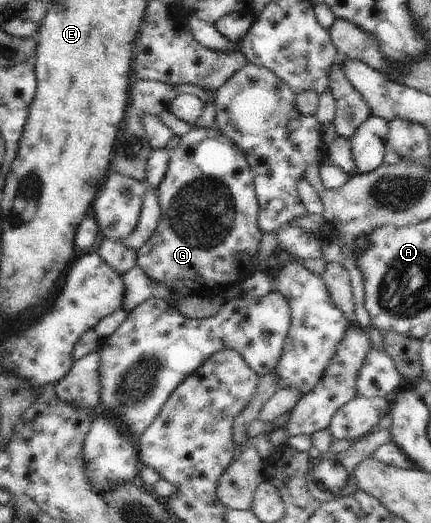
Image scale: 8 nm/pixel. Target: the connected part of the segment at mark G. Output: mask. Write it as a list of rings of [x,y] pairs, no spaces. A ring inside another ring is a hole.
[[[193,127],[170,152],[164,179],[157,187],[161,209],[158,227],[136,252],[136,263],[152,281],[176,292],[170,297],[173,302],[194,295],[218,297],[224,289],[242,283],[261,268],[256,253],[263,233],[257,222],[259,205],[254,176],[242,150],[218,129]]]

